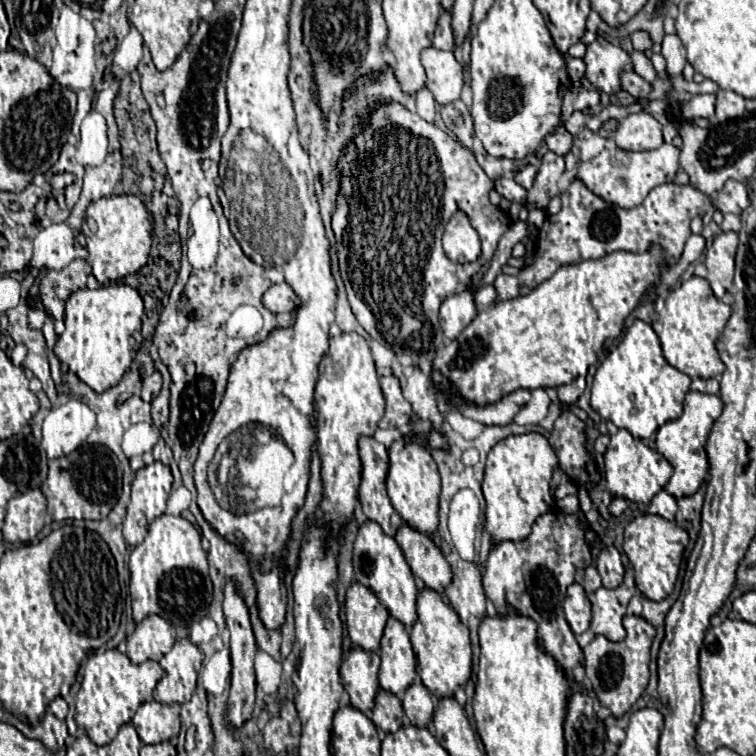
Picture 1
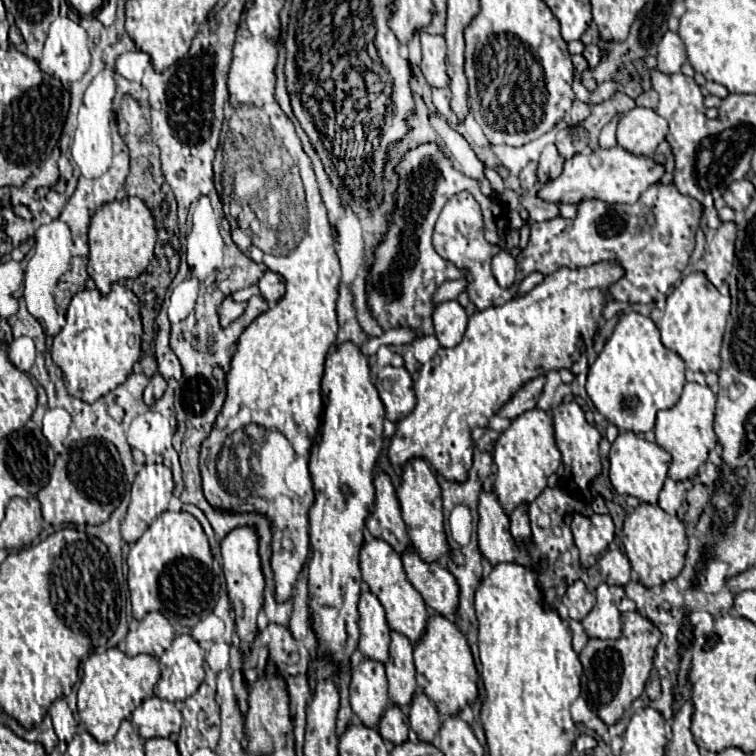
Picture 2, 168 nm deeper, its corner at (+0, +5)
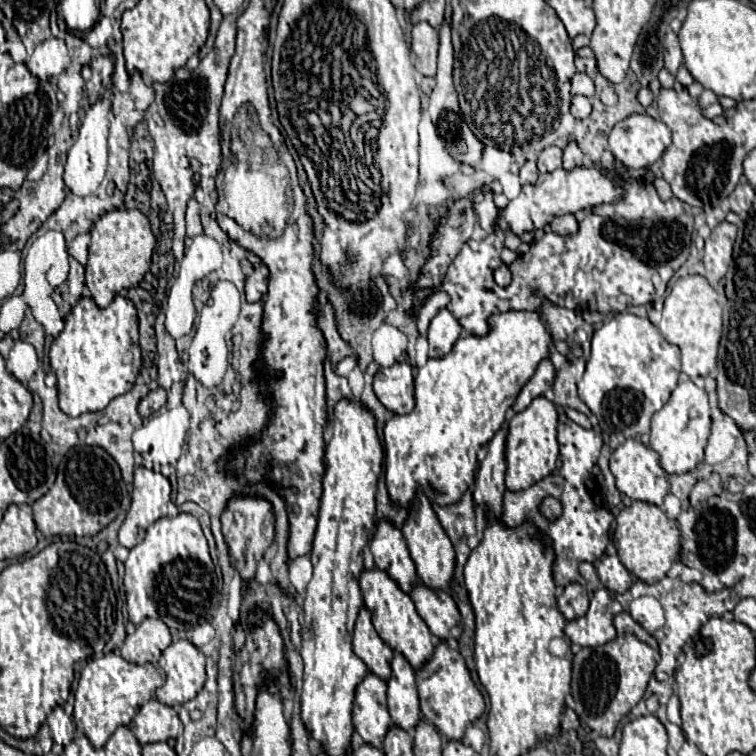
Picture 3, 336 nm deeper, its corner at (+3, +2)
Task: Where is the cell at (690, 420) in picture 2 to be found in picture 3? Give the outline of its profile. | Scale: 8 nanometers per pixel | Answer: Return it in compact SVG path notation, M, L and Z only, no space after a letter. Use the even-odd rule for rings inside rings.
M691 380L681 382L669 402L653 414L651 420L651 442L649 446L659 454L661 466L667 474L685 474L693 470L703 460L703 450L711 434L711 408L707 402L707 392L697 388Z

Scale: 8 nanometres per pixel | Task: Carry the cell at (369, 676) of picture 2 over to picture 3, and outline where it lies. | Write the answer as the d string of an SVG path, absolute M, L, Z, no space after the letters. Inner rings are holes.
M369 672L355 690L353 704L353 726L361 734L363 742L381 748L381 742L391 726L391 716L387 712L385 700L385 680Z

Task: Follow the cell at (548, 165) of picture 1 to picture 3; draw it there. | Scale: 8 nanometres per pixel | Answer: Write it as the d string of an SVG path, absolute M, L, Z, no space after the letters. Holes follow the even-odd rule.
M549 146L545 148L541 154L539 154L539 160L537 160L537 166L539 166L539 172L545 174L545 172L553 172L557 168L561 168L561 148L559 146Z

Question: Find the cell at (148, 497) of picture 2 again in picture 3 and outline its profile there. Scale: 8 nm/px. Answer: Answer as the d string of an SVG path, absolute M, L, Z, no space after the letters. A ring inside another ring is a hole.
M147 468L135 470L135 482L131 492L131 506L125 522L118 531L121 546L129 549L137 546L149 524L167 514L167 504L171 496L171 484L163 474Z

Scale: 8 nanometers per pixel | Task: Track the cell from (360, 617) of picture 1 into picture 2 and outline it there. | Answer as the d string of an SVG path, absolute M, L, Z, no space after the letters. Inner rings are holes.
M370 591L362 593L360 603L360 643L358 649L364 657L386 663L388 661L388 647L390 647L390 627L386 623L384 609L376 595Z

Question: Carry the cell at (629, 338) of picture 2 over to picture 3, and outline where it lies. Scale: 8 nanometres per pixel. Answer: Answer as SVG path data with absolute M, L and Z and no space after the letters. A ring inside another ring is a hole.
M615 314L599 330L595 330L591 340L591 358L587 360L587 370L577 386L581 400L589 406L589 410L597 418L605 418L605 422L613 426L613 430L605 428L605 432L623 434L623 426L615 426L615 412L601 410L605 396L617 388L629 388L641 392L653 404L653 408L659 410L675 390L679 372L681 352L677 350L677 346L665 342L665 338L647 318L639 318L635 314Z

